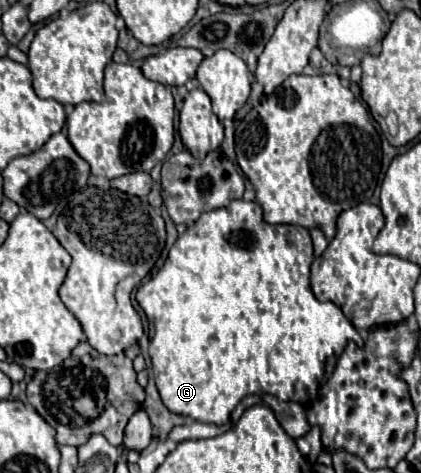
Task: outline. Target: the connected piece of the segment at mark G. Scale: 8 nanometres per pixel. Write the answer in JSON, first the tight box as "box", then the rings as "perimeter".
{"box":[137,200,365,426],"perimeter":[[[235,200],[227,208],[201,214],[201,218],[195,224],[191,224],[185,234],[177,238],[163,268],[149,282],[141,284],[137,292],[137,302],[149,318],[149,356],[153,364],[155,384],[167,410],[171,410],[173,414],[191,416],[199,422],[221,426],[229,422],[231,412],[247,394],[273,394],[283,402],[307,404],[311,400],[311,392],[307,384],[313,384],[313,382],[323,384],[327,378],[331,378],[331,370],[335,370],[335,362],[339,360],[339,354],[343,354],[347,342],[353,340],[357,346],[365,346],[363,336],[355,330],[355,326],[351,326],[351,322],[347,322],[347,318],[343,318],[343,312],[339,310],[339,306],[335,306],[333,302],[319,302],[315,294],[311,292],[309,268],[311,268],[313,258],[315,258],[313,244],[311,244],[311,236],[307,228],[287,226],[287,224],[281,224],[281,226],[267,224],[263,220],[261,206],[257,202],[245,202],[245,200]]]}

